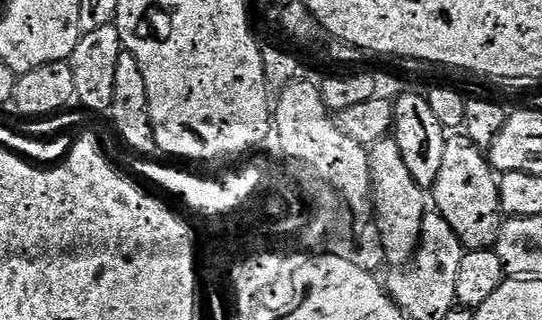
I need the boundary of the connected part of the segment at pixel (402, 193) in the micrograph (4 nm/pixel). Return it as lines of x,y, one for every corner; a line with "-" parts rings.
386,136
374,143
368,151
371,206
373,202
375,214
373,224
378,228
384,261
393,265
393,268
399,268
403,263
410,263
416,254
421,239
422,218
427,209
427,196
411,176
407,164
403,163
396,139

